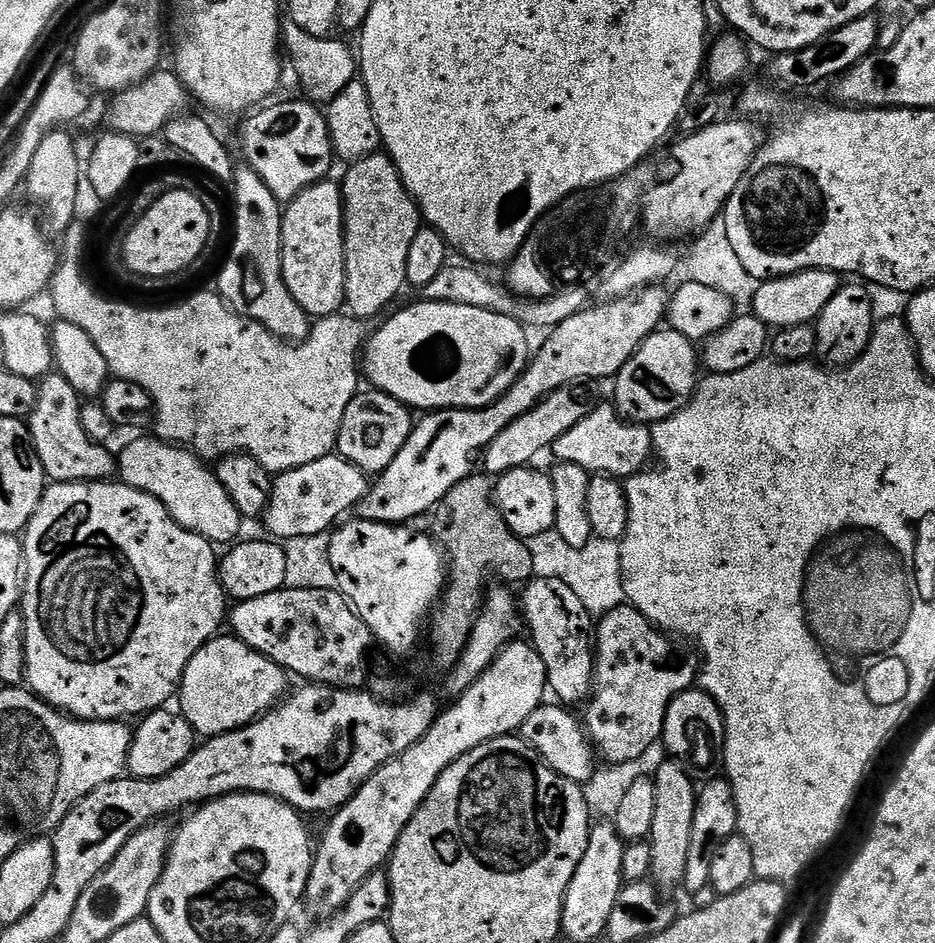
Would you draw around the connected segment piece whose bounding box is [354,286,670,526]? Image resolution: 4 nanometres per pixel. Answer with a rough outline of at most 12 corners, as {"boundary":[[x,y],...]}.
{"boundary":[[640,288],[551,329],[506,395],[417,419],[361,520],[404,526],[562,386],[615,377],[665,323]]}

